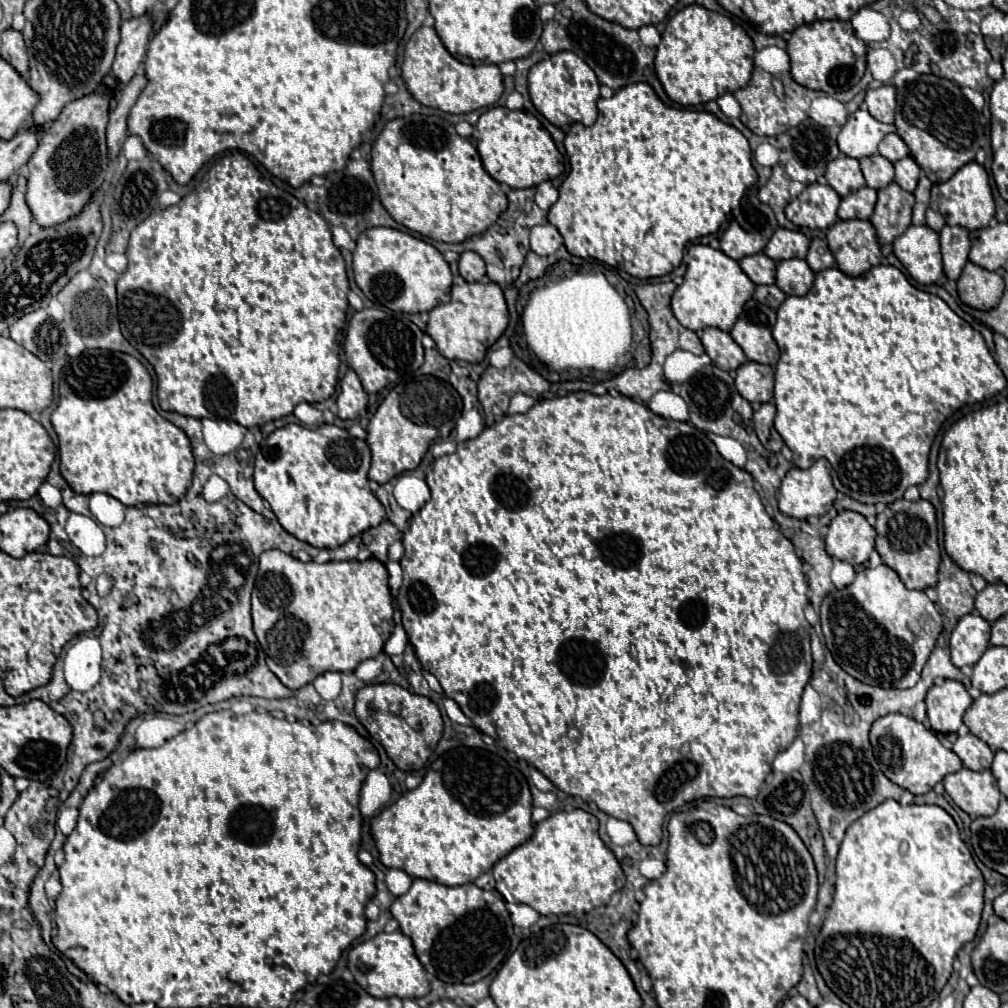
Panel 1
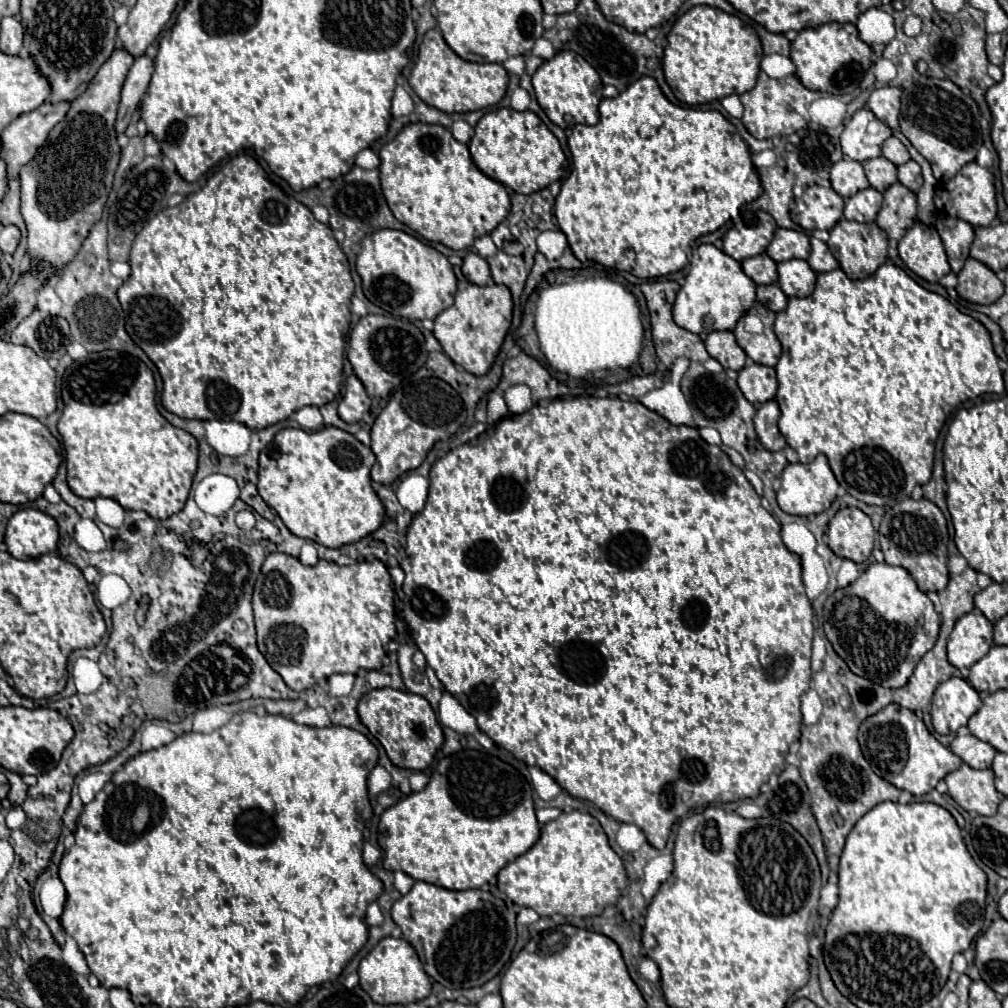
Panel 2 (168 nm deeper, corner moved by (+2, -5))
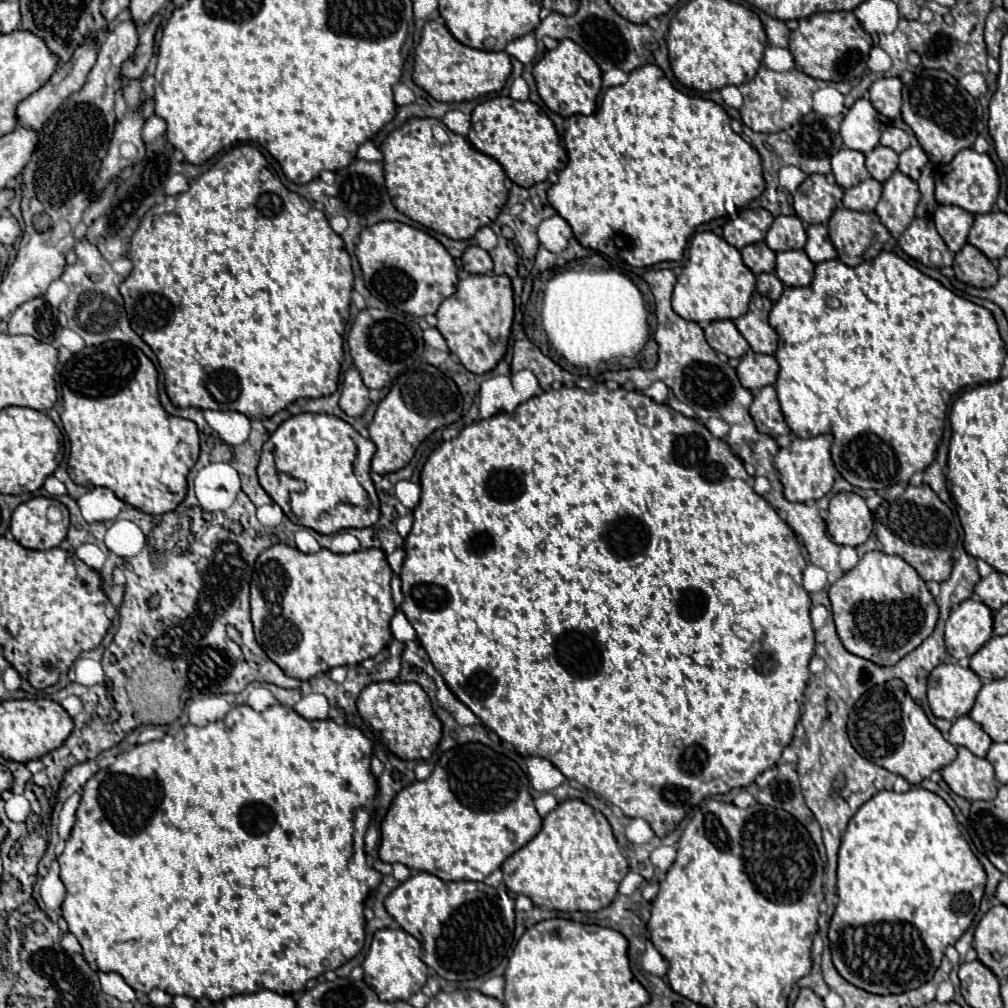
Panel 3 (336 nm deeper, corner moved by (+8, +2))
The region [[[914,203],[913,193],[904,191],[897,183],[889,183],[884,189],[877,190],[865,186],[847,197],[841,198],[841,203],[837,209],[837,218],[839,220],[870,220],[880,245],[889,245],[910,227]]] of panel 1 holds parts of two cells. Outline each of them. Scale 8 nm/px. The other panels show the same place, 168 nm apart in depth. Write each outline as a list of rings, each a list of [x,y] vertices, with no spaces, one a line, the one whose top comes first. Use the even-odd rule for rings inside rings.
[[[897,183],[877,189],[876,206],[869,220],[881,246],[893,243],[896,237],[907,231],[912,222],[914,203],[913,193],[904,191]]]
[[[867,186],[862,187],[847,197],[841,198],[837,209],[837,218],[839,220],[869,220],[874,212],[876,201],[877,190]]]

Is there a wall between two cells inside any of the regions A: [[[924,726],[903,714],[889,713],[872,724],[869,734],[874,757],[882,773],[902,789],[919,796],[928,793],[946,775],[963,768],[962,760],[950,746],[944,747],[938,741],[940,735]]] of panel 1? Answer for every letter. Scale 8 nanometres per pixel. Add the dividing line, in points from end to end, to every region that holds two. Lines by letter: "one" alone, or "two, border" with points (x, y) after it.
A: one

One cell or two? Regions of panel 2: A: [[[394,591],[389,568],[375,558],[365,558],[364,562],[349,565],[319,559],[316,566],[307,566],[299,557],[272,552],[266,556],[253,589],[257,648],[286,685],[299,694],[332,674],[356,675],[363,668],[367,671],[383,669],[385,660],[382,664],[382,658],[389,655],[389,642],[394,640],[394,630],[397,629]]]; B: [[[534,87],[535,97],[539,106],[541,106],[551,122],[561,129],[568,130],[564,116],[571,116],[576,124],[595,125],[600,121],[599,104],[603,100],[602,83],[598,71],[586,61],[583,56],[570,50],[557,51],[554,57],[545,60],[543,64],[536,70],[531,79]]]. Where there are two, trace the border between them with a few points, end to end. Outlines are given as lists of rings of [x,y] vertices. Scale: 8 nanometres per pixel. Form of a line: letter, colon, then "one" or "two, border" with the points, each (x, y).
A: one
B: one

